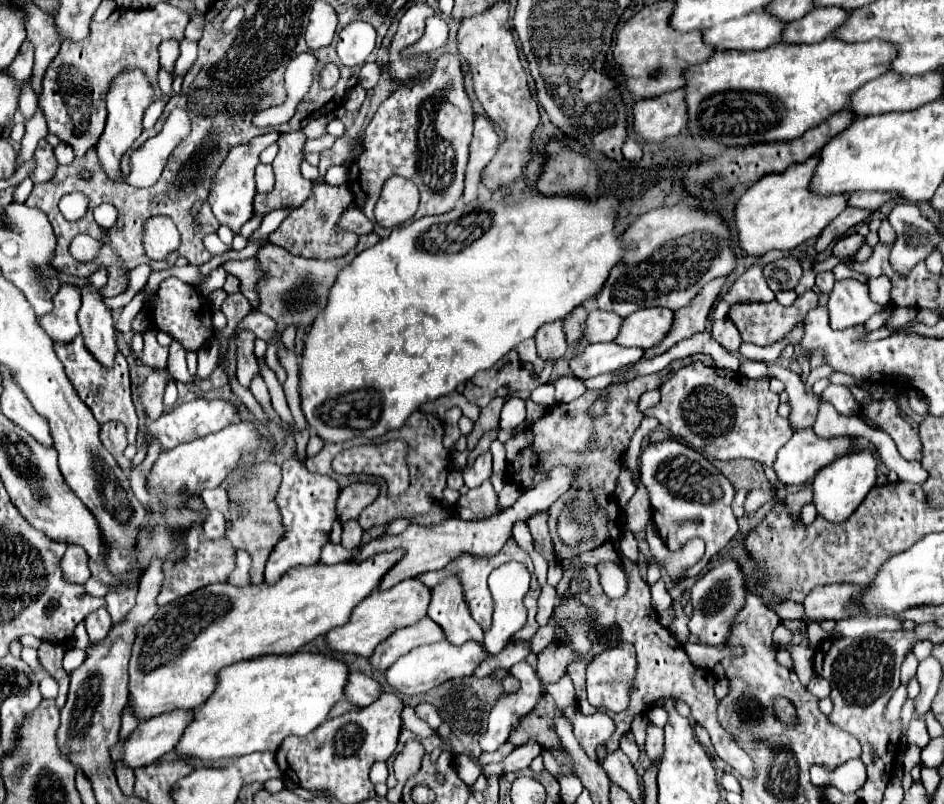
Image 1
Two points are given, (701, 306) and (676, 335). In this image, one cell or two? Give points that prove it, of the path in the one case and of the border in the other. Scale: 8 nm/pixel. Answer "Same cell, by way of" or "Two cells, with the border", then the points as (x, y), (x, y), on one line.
Same cell, by way of (684, 317)

